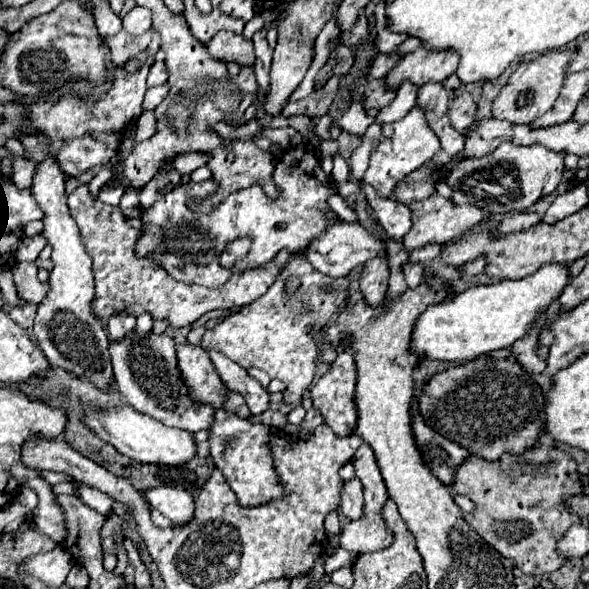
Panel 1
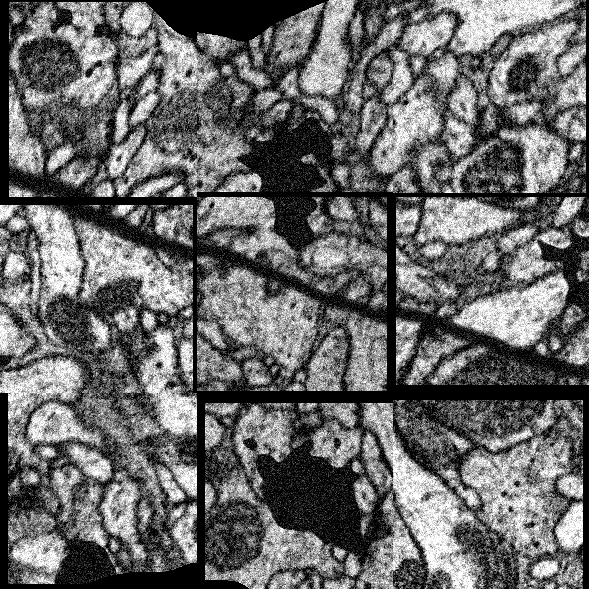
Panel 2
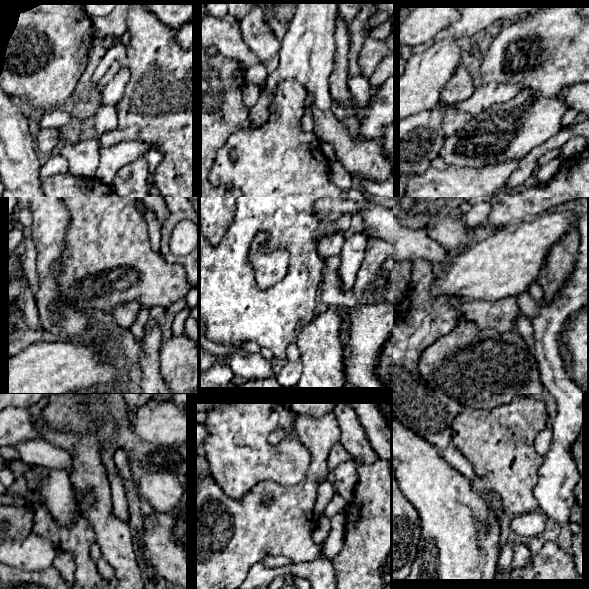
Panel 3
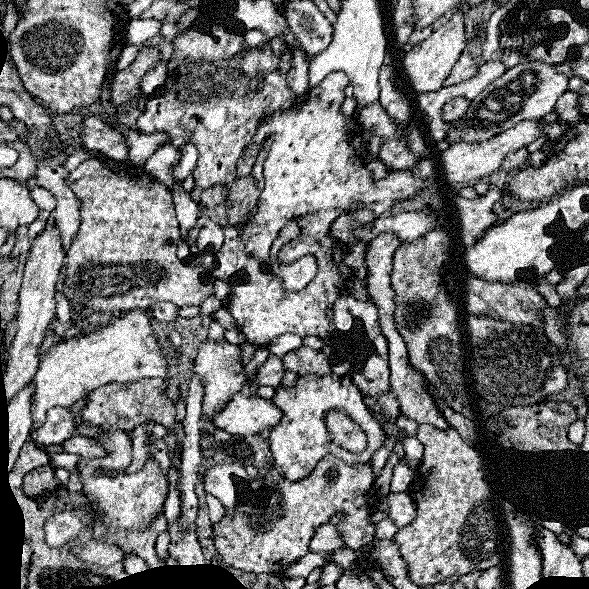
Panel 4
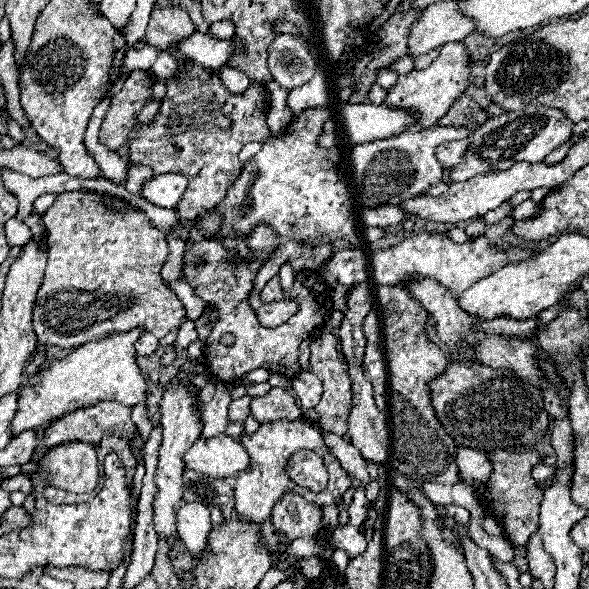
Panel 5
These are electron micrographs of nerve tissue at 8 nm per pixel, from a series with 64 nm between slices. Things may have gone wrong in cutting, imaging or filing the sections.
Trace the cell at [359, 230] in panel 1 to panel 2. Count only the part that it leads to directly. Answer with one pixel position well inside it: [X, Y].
[329, 254]

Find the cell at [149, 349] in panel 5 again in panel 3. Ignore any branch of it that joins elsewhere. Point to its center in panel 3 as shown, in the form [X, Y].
[127, 314]

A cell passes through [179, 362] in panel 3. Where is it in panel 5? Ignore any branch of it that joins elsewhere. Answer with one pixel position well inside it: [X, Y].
[180, 423]

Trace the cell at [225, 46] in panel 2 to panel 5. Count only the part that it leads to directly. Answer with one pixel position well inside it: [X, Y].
[167, 24]

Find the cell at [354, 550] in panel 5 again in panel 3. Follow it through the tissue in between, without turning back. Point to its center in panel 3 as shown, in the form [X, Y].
[336, 541]

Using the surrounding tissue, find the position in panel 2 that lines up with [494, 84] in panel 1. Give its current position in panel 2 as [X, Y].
[484, 63]

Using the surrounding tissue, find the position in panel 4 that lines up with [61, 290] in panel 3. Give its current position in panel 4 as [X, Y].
[88, 281]

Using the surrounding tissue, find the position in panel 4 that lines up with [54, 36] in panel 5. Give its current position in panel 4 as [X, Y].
[53, 15]

